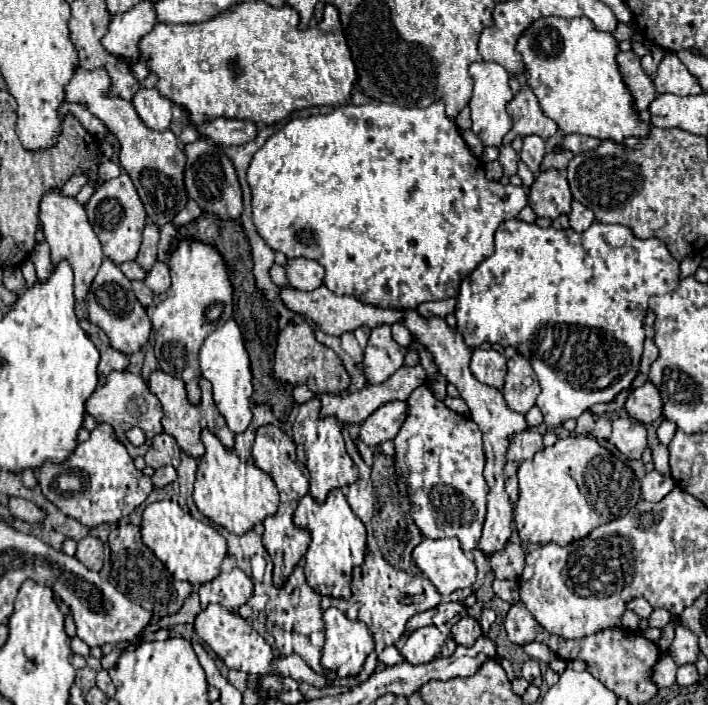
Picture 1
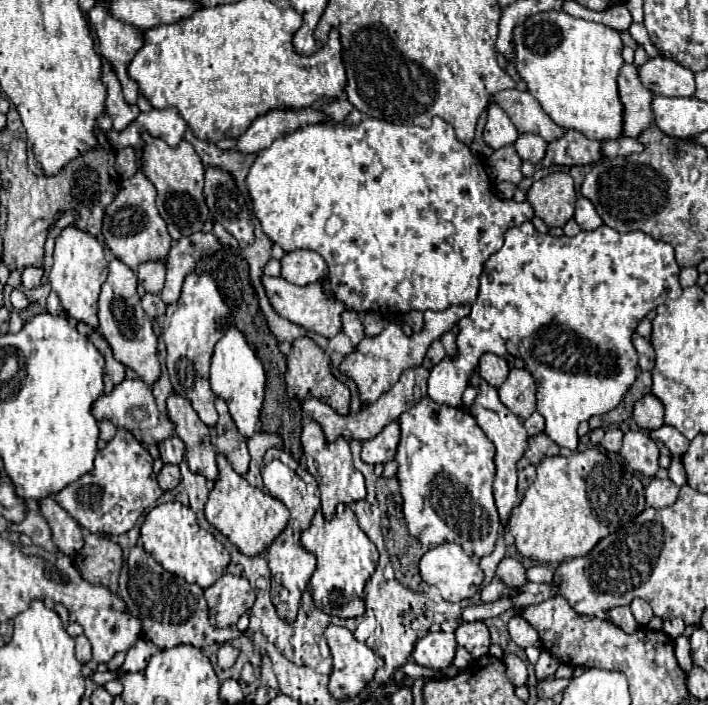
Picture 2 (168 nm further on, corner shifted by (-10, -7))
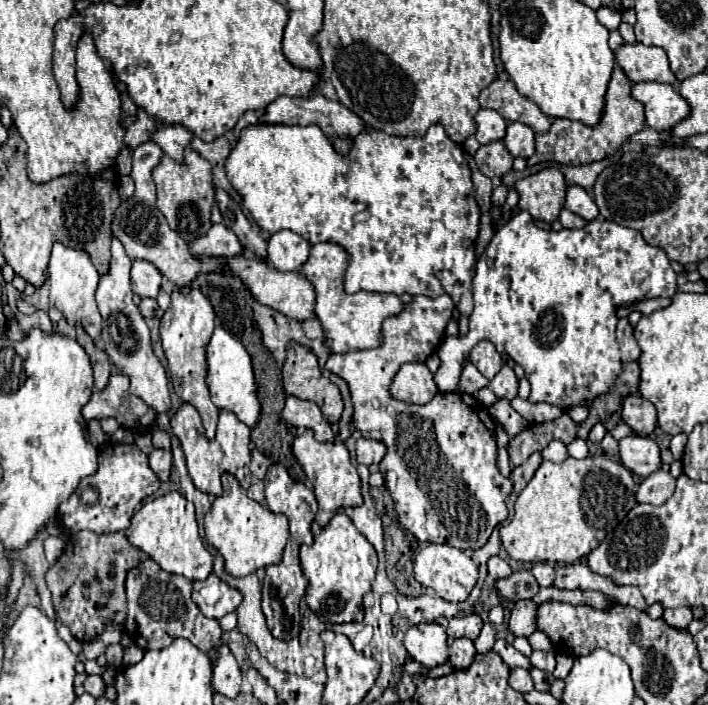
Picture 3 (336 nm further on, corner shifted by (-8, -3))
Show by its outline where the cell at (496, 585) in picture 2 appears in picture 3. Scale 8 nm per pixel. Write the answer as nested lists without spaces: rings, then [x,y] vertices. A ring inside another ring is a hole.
[[[518,571],[512,573],[508,579],[496,581],[494,583],[498,593],[510,601],[520,601],[520,599],[532,599],[538,593],[538,583],[530,571]]]

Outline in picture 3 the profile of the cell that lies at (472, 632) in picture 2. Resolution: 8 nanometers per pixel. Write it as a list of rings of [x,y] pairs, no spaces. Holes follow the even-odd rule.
[[[468,615],[468,617],[454,617],[454,619],[450,619],[450,623],[446,627],[446,633],[452,639],[468,637],[468,639],[474,641],[478,637],[480,629],[482,629],[480,615]]]

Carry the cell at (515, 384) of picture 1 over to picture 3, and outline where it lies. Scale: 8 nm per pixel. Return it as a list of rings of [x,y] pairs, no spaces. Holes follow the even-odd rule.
[[[504,365],[498,375],[488,383],[488,387],[496,393],[496,397],[506,397],[506,399],[514,399],[518,395],[518,379],[512,371],[512,367]]]

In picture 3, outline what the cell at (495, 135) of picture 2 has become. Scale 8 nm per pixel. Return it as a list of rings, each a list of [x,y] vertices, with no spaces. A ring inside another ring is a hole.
[[[480,109],[474,121],[476,121],[476,139],[480,141],[480,145],[488,145],[506,135],[506,121],[498,111]]]

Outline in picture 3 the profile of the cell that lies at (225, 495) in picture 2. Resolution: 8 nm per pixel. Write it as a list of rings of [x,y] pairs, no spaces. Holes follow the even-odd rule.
[[[230,473],[222,475],[222,487],[222,495],[214,499],[212,509],[204,517],[204,533],[206,541],[224,557],[224,569],[232,577],[244,577],[272,563],[280,563],[288,539],[288,519],[252,501]]]

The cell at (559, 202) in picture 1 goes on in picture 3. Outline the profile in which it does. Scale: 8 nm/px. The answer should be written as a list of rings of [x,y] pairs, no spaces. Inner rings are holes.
[[[546,167],[530,177],[516,181],[514,187],[520,197],[518,209],[528,211],[534,219],[548,223],[558,219],[566,197],[566,181],[560,169]]]

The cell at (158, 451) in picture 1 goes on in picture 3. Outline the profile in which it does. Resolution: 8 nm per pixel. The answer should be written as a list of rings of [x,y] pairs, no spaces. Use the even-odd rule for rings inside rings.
[[[154,429],[152,431],[152,445],[160,447],[160,449],[170,449],[170,437],[168,437],[168,433],[160,431],[160,429]]]

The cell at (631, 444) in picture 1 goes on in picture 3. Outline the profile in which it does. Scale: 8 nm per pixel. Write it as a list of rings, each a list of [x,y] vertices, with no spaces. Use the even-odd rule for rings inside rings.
[[[630,435],[620,441],[620,460],[624,467],[640,477],[648,477],[662,465],[658,445],[650,437],[638,435]]]

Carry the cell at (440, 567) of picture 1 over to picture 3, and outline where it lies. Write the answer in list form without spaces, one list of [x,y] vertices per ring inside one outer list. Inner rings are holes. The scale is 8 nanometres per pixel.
[[[430,543],[428,547],[424,547],[416,559],[414,559],[414,577],[420,585],[430,587],[436,591],[438,597],[442,597],[444,601],[450,603],[460,603],[464,601],[470,591],[474,589],[476,581],[478,581],[478,567],[474,565],[474,561],[464,555],[460,549],[456,547],[448,547],[448,545],[440,545],[440,543]]]

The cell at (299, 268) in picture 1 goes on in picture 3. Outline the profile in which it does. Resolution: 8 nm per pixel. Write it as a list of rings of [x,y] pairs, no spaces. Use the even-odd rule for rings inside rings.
[[[276,231],[268,239],[268,259],[278,271],[300,269],[310,255],[310,243],[294,231]]]

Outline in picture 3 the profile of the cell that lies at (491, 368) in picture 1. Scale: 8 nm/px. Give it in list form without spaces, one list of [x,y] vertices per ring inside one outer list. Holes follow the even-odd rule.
[[[480,341],[478,345],[474,345],[474,349],[470,351],[470,361],[486,379],[492,379],[502,367],[502,357],[490,341]]]

